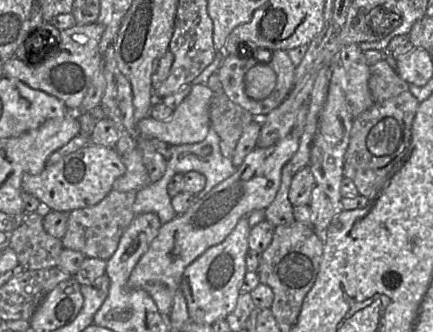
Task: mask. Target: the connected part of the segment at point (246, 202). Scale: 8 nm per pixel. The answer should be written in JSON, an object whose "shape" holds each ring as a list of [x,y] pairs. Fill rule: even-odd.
{"shape":[[[291,133],[277,144],[264,148],[257,146],[243,160],[235,173],[215,186],[201,199],[194,203],[188,211],[177,215],[174,219],[164,223],[150,244],[148,250],[141,256],[135,265],[127,285],[130,289],[145,290],[154,300],[162,315],[169,316],[174,296],[181,288],[185,268],[207,249],[223,242],[233,231],[241,218],[248,216],[253,211],[266,209],[275,199],[282,180],[284,166],[290,161],[298,150],[298,139]]]}

